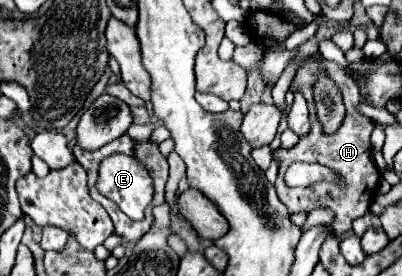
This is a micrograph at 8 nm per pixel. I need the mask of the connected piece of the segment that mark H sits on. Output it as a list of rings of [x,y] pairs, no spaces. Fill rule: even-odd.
[[[318,60],[316,62],[304,62],[300,66],[300,70],[296,72],[296,78],[290,86],[292,92],[300,90],[306,98],[310,110],[309,120],[312,124],[310,128],[310,134],[302,136],[300,142],[296,144],[294,150],[276,150],[274,156],[278,158],[280,162],[280,168],[278,168],[278,180],[276,180],[276,192],[278,192],[278,198],[290,208],[292,214],[296,212],[310,212],[314,208],[320,208],[320,206],[328,206],[334,210],[336,214],[336,220],[332,222],[332,228],[334,228],[334,234],[342,234],[342,232],[348,232],[352,228],[352,222],[360,216],[364,216],[368,212],[368,204],[378,188],[378,182],[380,182],[380,170],[376,168],[374,160],[372,160],[372,146],[370,146],[370,134],[374,130],[374,122],[370,118],[364,118],[362,114],[356,112],[356,104],[360,102],[360,90],[356,86],[356,82],[346,74],[346,70],[334,62],[328,62],[328,60]],[[320,72],[326,72],[328,76],[336,76],[336,86],[342,94],[342,100],[344,100],[344,106],[346,106],[346,116],[344,116],[344,122],[342,126],[338,128],[338,132],[334,134],[324,134],[322,132],[322,124],[316,120],[316,110],[314,103],[314,96],[312,96],[312,86],[316,82],[316,78]],[[292,162],[316,162],[316,164],[322,164],[322,166],[328,166],[330,170],[338,172],[340,176],[340,182],[334,184],[334,190],[330,190],[330,182],[316,182],[312,186],[306,186],[306,188],[288,188],[284,184],[284,172],[286,168],[292,164]]]

